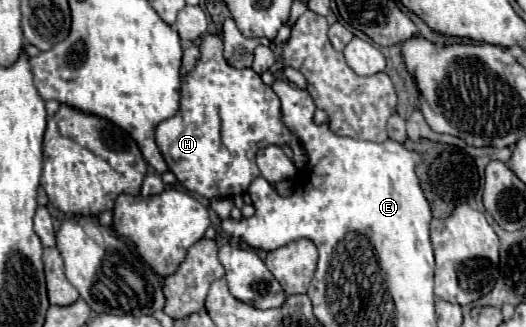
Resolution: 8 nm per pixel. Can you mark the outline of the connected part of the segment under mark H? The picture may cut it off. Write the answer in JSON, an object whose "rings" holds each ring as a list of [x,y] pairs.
{"rings":[[[204,34],[200,38],[200,60],[188,76],[182,80],[182,90],[180,90],[180,114],[174,116],[166,122],[160,122],[156,128],[156,144],[168,164],[168,170],[174,172],[178,182],[194,194],[200,194],[208,200],[218,200],[218,198],[230,198],[236,194],[244,194],[254,178],[260,176],[260,170],[256,166],[256,152],[276,144],[276,146],[290,146],[294,152],[294,162],[298,168],[306,164],[306,152],[298,140],[298,136],[286,128],[282,122],[282,110],[280,110],[280,100],[274,94],[270,86],[266,86],[260,78],[258,72],[252,68],[232,68],[224,54],[222,54],[222,38],[216,34]]]}

